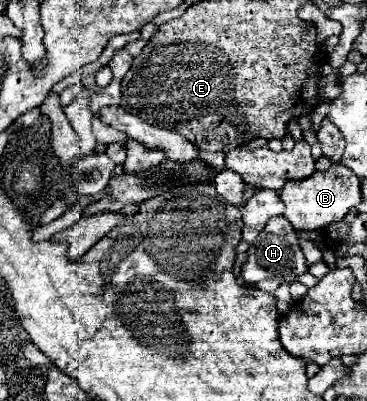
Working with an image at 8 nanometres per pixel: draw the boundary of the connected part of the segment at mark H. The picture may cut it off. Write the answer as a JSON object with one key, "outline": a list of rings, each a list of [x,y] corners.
{"outline":[[[272,217],[264,231],[256,237],[256,241],[250,245],[248,249],[248,259],[242,265],[242,279],[248,285],[256,285],[262,279],[272,279],[272,277],[280,277],[280,281],[284,283],[292,283],[294,277],[302,275],[308,271],[306,259],[302,255],[300,243],[298,243],[298,233],[292,227],[290,221],[286,221],[286,217]]]}

